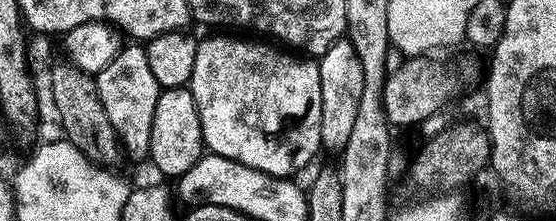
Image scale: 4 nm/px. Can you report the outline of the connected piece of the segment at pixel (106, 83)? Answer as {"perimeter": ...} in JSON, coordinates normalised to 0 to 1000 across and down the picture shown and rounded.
{"perimeter":[[[221,208],[212,253],[174,326],[180,457],[187,457],[187,511],[194,511],[194,548],[201,548],[201,584],[209,584],[212,638],[221,688],[241,719],[261,724],[270,697],[273,656],[273,529],[281,529],[281,457],[288,407],[281,348],[273,348],[273,312],[266,299],[261,208]]]}

